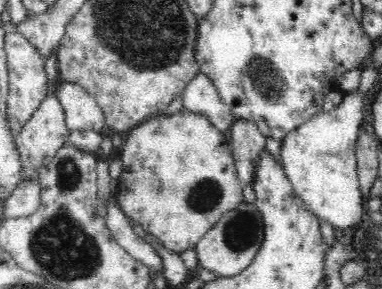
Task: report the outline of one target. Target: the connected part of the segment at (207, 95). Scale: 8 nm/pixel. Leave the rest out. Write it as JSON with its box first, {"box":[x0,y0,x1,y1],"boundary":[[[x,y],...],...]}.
{"box":[180,73,235,134],"boundary":[[[203,73],[186,86],[180,102],[184,113],[206,118],[218,133],[226,134],[235,120],[230,109],[220,101],[210,79]]]}

